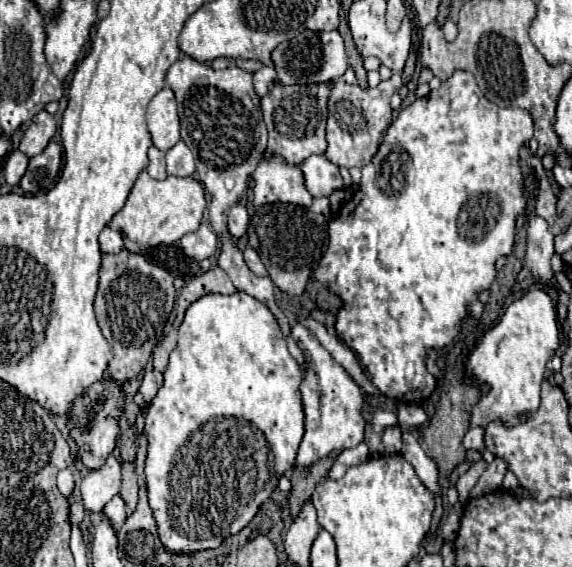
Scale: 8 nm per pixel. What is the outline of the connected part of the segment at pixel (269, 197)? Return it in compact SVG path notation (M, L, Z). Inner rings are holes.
M280 157L262 159L254 171L254 207L266 203L294 203L310 207L312 195L304 185L300 167L286 165Z

